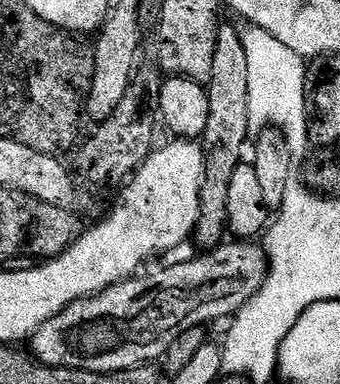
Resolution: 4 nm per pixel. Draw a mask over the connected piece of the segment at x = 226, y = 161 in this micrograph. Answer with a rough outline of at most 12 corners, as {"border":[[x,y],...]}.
{"border":[[220,25],[206,83],[209,124],[193,240],[227,234],[229,183],[244,161],[249,60],[240,27]]}

